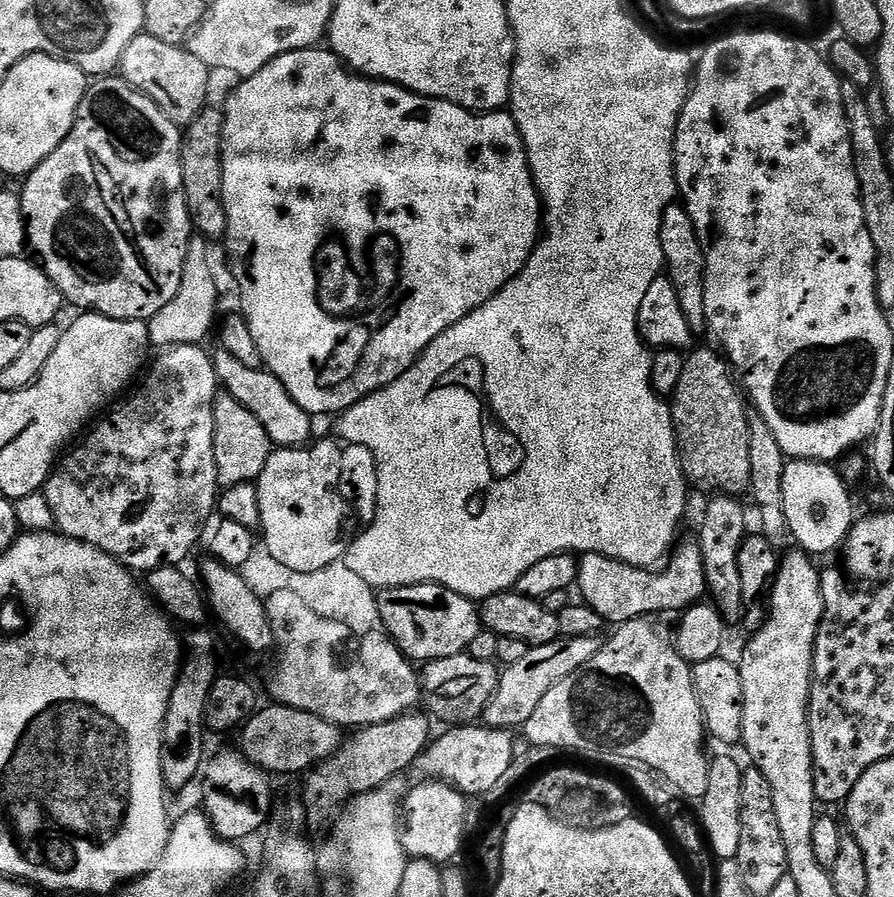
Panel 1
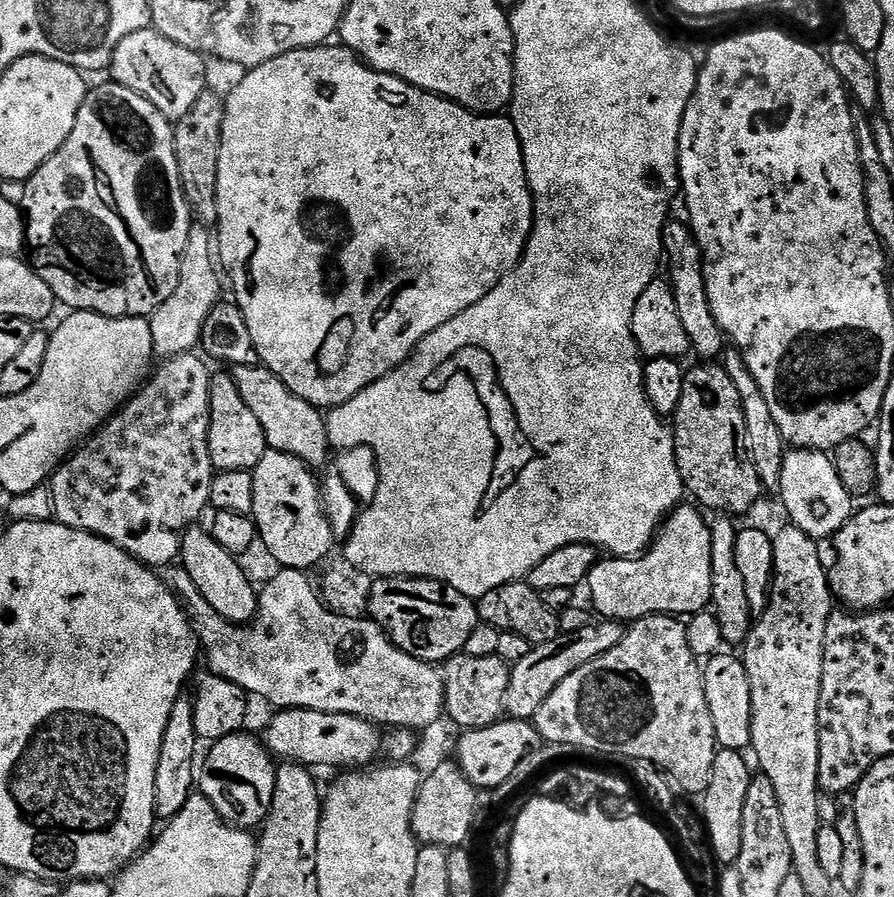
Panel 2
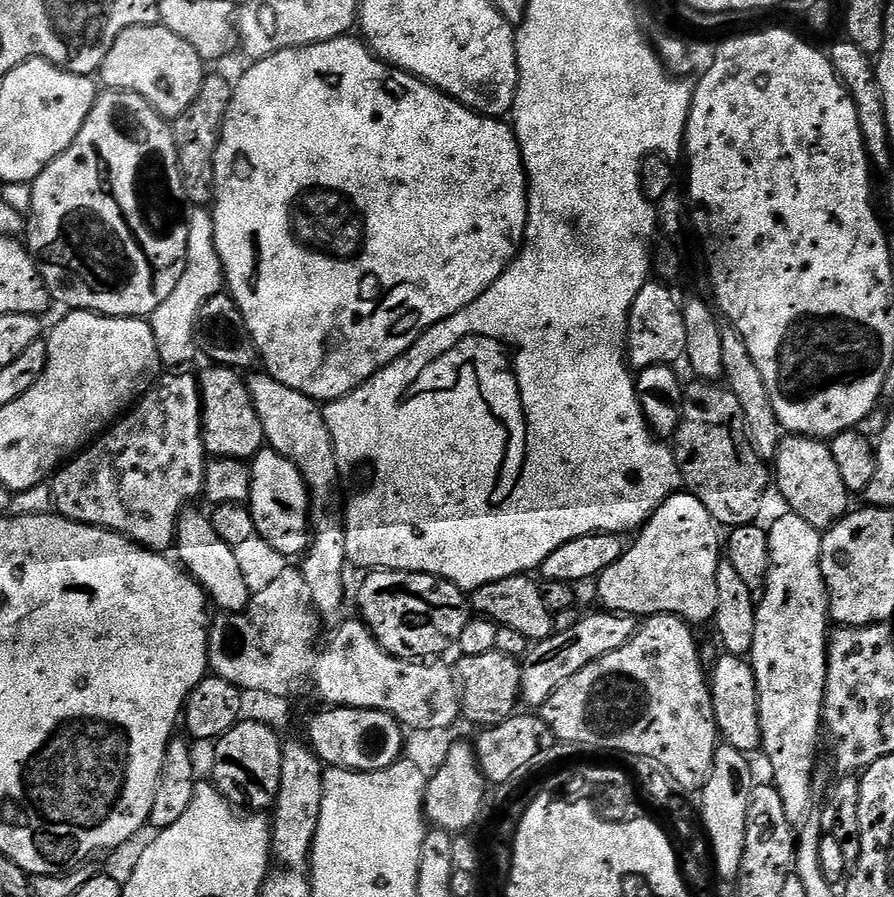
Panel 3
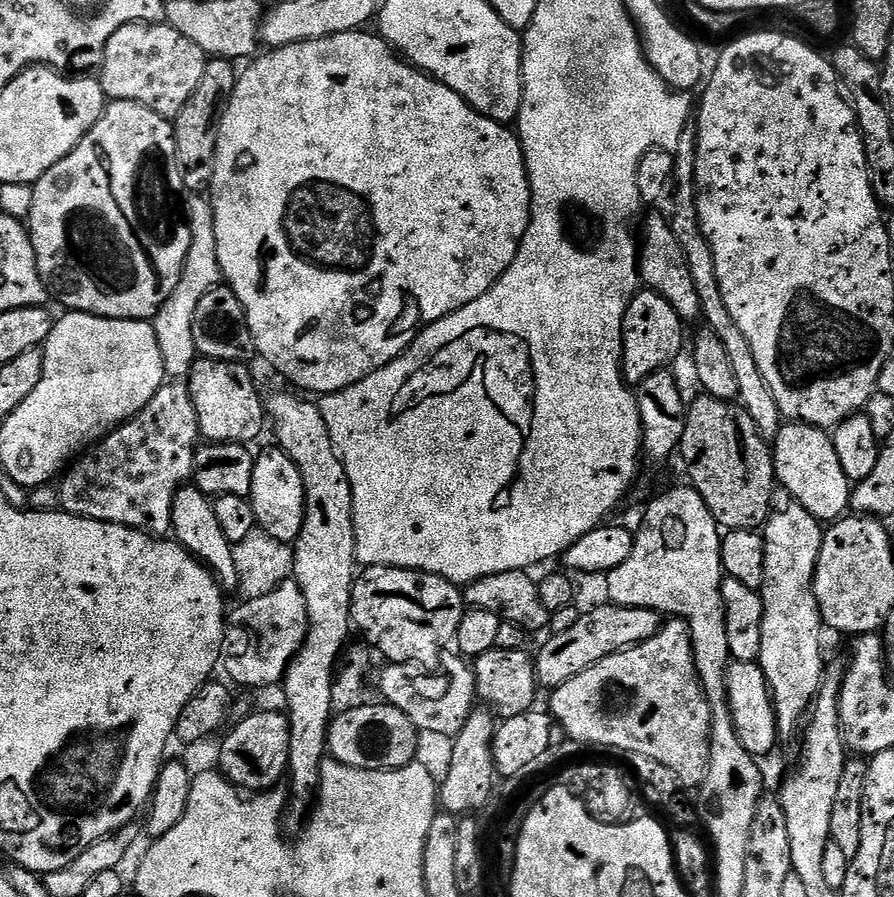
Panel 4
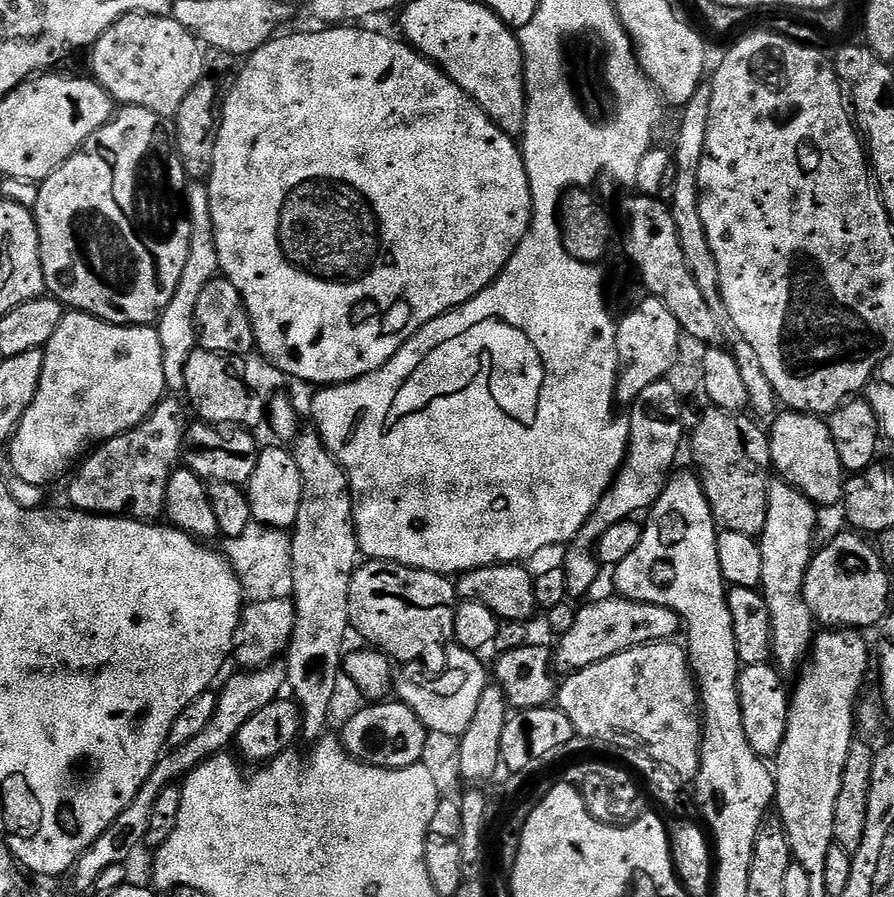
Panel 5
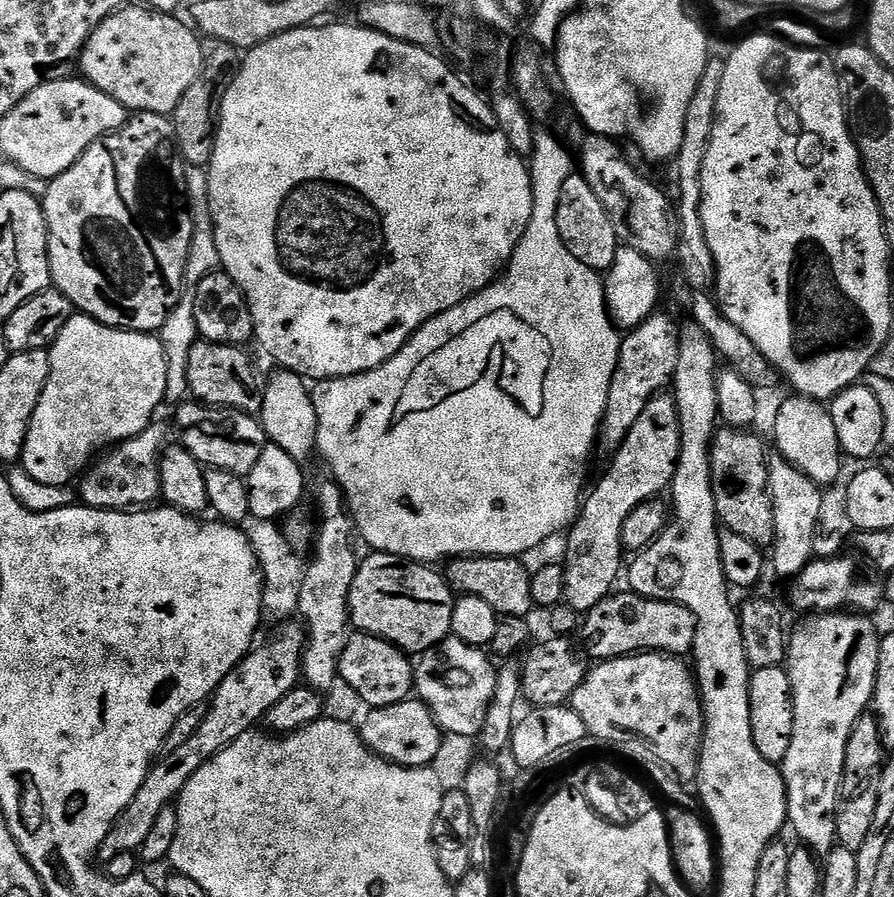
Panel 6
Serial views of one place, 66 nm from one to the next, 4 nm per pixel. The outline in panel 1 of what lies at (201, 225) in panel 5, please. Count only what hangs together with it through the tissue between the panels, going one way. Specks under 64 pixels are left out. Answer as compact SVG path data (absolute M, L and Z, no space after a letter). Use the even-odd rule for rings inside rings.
M199 234L193 235L192 241L188 243L186 266L182 270L182 286L178 286L178 294L174 294L174 298L170 298L170 302L166 302L166 306L162 306L162 310L158 310L158 314L154 314L154 318L147 321L148 338L153 349L167 350L187 344L203 345L204 339L211 332L213 335L214 325L218 320L216 303L220 300L220 292L216 289L216 276L212 273L212 260L208 257L208 248L210 248L209 241Z

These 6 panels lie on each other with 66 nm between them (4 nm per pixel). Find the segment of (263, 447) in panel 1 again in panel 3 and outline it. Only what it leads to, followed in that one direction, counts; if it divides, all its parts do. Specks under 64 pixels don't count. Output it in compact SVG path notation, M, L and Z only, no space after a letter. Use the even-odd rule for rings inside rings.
M209 363L207 367L198 376L200 406L204 413L205 453L221 460L251 461L265 447L266 441L258 410L254 410L247 379L237 369L228 368L225 364Z

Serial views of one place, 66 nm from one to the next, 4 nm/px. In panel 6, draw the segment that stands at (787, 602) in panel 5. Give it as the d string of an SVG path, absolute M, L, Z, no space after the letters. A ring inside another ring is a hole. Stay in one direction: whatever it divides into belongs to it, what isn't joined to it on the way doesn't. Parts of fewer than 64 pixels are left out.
M779 454L768 456L768 493L772 496L774 510L774 534L770 541L770 568L780 576L797 576L813 559L811 538L818 523L818 512L822 505L821 489L798 471L795 466L785 462Z

